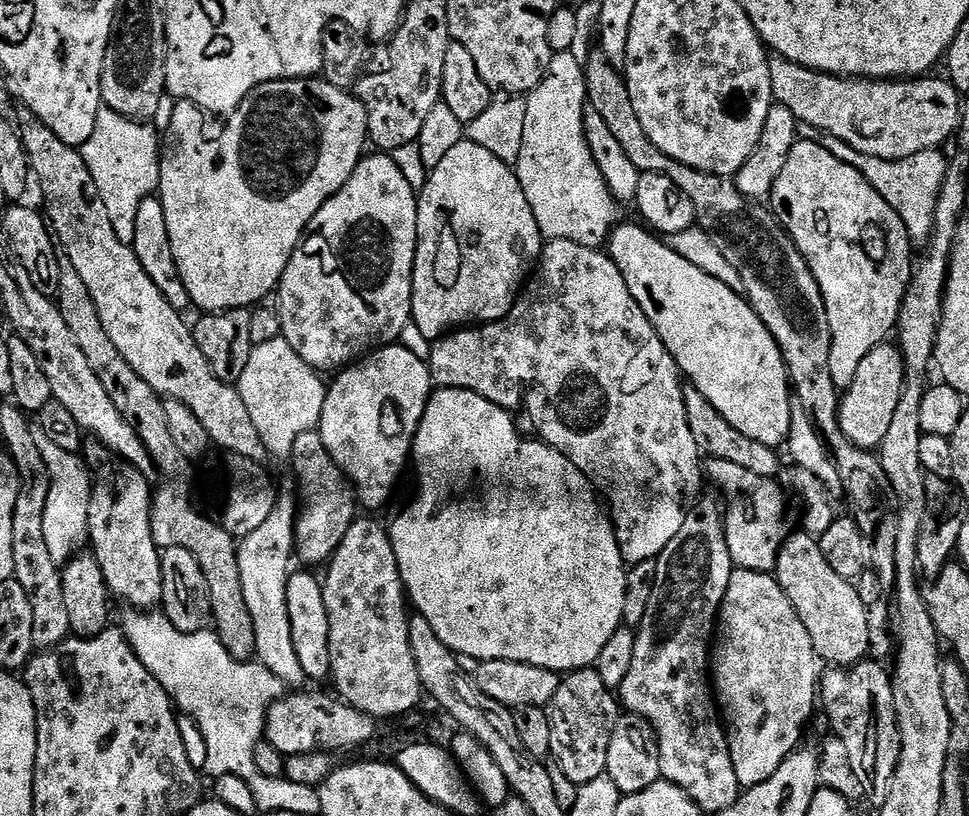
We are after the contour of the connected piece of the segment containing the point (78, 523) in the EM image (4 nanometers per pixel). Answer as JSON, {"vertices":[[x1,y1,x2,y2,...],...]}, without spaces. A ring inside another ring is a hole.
{"vertices":[[36,432,34,440,52,479,52,489,45,510,46,543,54,562,63,566,73,559,74,553,81,547,79,544,88,540,88,507,92,497,92,477,77,453,62,450,62,446,54,446,54,442,46,439,41,432]]}

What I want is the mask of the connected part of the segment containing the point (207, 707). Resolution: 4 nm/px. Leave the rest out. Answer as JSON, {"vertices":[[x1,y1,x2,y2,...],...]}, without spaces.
{"vertices":[[277,499,272,505,270,514,266,518,266,522,262,522,262,526,258,526,258,530,254,530,254,534,243,537,239,541,238,551,236,557,238,558,238,574,242,574,242,594,246,594,246,607,250,609,250,618,254,618,254,638,256,639,256,656,258,660,261,660,268,668,263,668,262,665,256,664,257,662,241,662,235,660,230,653,226,650,226,646,222,646,222,642,216,637,215,631,205,630,203,632,183,632,178,630,170,621,168,617,164,615,163,611,160,610,128,610,124,616,124,624,122,623,122,631,124,636,130,642,130,646,138,654,138,658,142,662,142,666,146,666,146,670,150,670,150,674,154,674,154,678,158,678,158,682,166,691,168,691,169,696,172,698,173,705,181,713,184,712,188,716,193,716,196,719,196,724,200,727,200,732,204,735,204,744,208,747,208,772,212,775,212,778,219,778,222,776,237,776,246,781,247,784,255,785,256,780,260,780,264,776,264,772,260,769,260,764,256,761,256,747,259,746,260,740,265,739,264,734,264,723,266,722,266,714,268,713,268,707,274,703,275,700,280,699,281,696,285,695,286,687,282,681,285,680,286,683,292,684,288,686,300,686,305,683,306,677,302,670,302,665,298,660,297,651,294,650,293,635,291,633,290,615,286,604,286,588,287,580,290,575,290,567,288,568,288,559,293,559,294,549,296,546,296,514,298,508,295,503,292,504,288,500]]}

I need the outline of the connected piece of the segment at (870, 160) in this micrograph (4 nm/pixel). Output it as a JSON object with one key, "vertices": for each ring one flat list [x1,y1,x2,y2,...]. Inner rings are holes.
{"vertices":[[829,132,819,133,818,142,826,150,830,150,834,158,857,168,866,178,866,182,870,182,870,186,874,186,874,190,878,190,878,194,882,194,886,202,890,202,898,218,902,218,909,240,924,242,929,239,932,216,936,213,936,199,948,169,948,160,943,156,943,151,923,148,920,152,910,154,901,160,883,160,854,150,854,146,842,142,842,138,834,138]]}

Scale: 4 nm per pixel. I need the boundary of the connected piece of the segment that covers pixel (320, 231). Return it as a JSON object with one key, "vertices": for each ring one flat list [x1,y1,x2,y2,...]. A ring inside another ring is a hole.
{"vertices":[[365,155,361,159,360,165,354,170,354,174,350,174,346,186,342,186,342,190,333,194,322,206,322,210,318,210,318,214,314,214,314,218,308,224,307,232,300,239,300,245,292,251,290,262,278,285,280,317,282,318,281,337,286,342,290,342,294,354,298,354,298,358,302,358,302,362,306,362,311,368,324,374,343,370,349,364,367,356,369,352,397,343,402,330,412,319,412,275,416,265,416,243,418,242,418,210,416,209,418,192,415,187,412,189,407,174,388,157,391,155,376,155,380,156]]}

